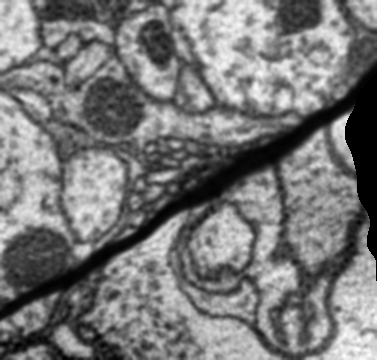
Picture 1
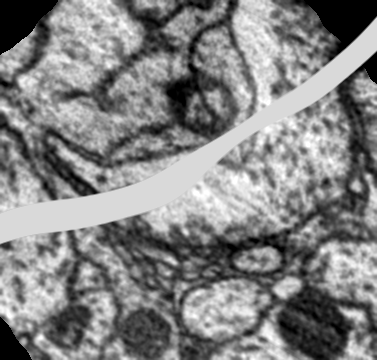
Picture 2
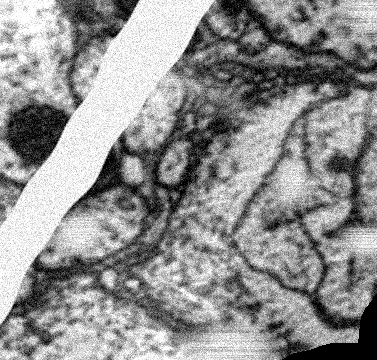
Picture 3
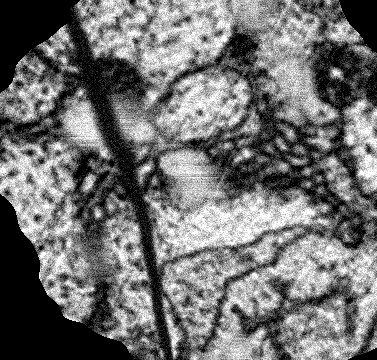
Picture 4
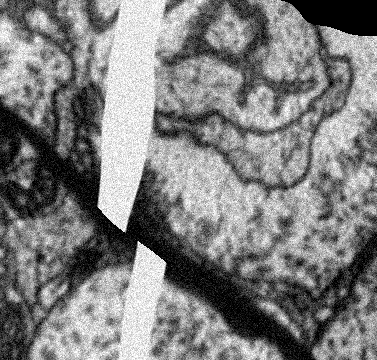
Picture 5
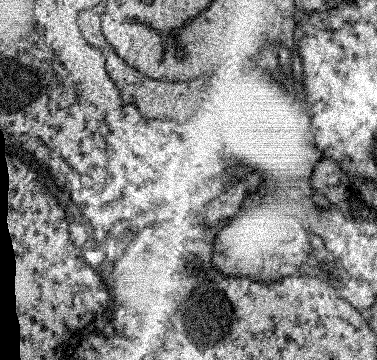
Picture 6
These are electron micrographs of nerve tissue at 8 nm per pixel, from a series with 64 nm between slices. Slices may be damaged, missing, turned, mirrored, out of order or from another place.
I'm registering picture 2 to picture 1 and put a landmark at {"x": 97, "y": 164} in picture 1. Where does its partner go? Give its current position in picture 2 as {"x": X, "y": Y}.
{"x": 200, "y": 316}

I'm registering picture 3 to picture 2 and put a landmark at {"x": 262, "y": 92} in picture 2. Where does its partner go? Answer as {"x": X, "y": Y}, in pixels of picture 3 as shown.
{"x": 249, "y": 280}

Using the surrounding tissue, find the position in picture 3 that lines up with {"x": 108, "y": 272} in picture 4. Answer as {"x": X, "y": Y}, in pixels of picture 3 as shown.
{"x": 193, "y": 317}

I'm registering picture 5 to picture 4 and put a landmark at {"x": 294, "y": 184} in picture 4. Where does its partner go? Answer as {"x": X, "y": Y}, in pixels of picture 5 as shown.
{"x": 93, "y": 172}

